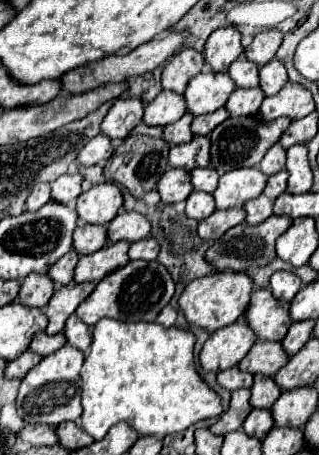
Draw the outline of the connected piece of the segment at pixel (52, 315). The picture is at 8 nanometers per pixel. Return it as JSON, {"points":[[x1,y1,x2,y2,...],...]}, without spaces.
{"points":[[73,283,67,287,61,287,59,291,55,291,55,295,51,297,49,305,45,307,45,315,47,315,47,335,55,335,63,329,67,317,79,307,79,303,83,299,87,299,91,295,91,291,95,289,95,283]]}

